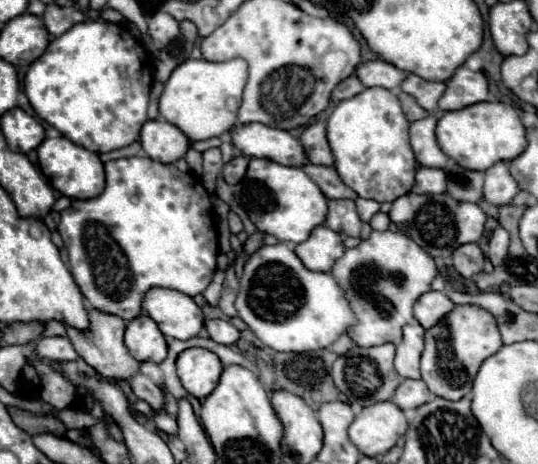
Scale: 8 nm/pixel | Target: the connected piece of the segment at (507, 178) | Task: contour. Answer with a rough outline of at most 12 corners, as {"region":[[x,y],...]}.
{"region":[[505,161],[485,171],[485,201],[509,205],[519,193]]}

